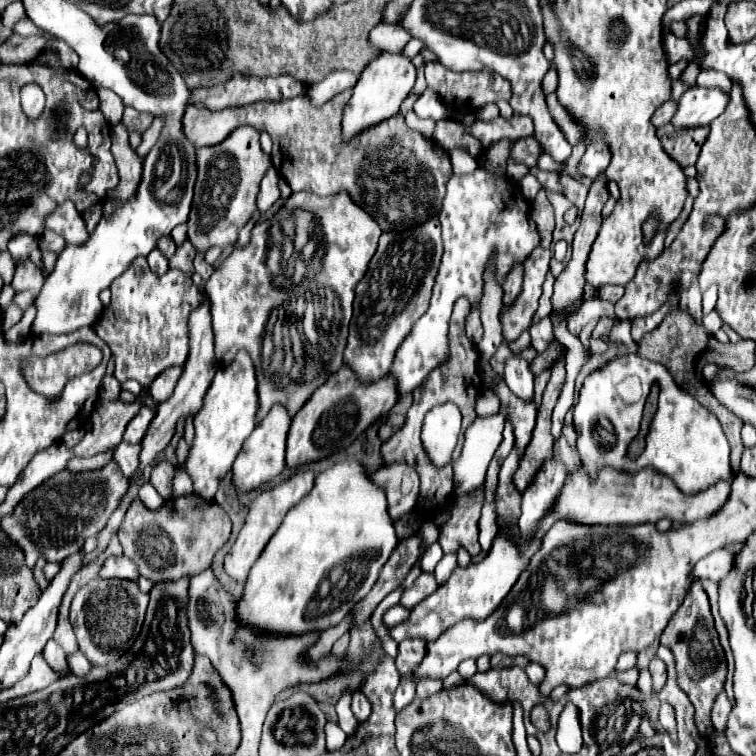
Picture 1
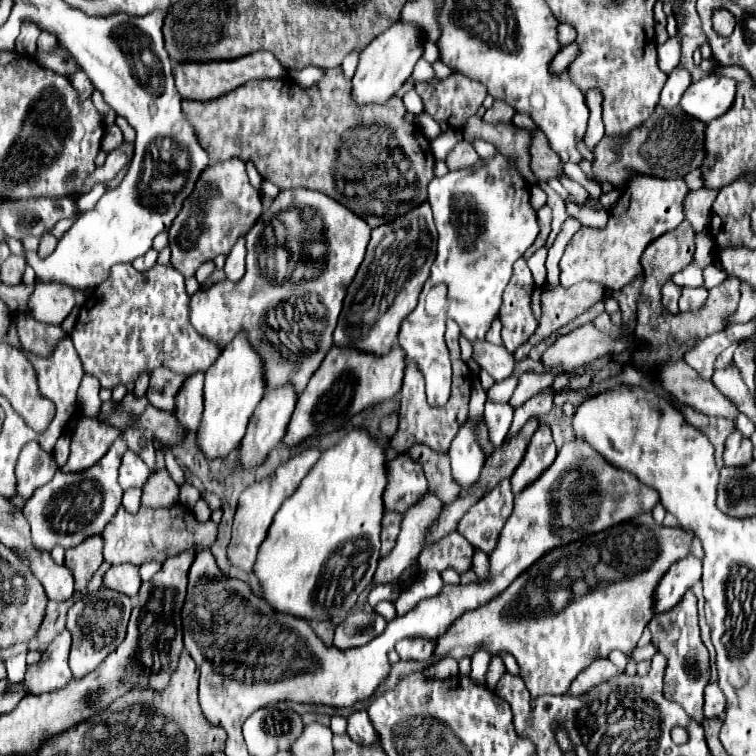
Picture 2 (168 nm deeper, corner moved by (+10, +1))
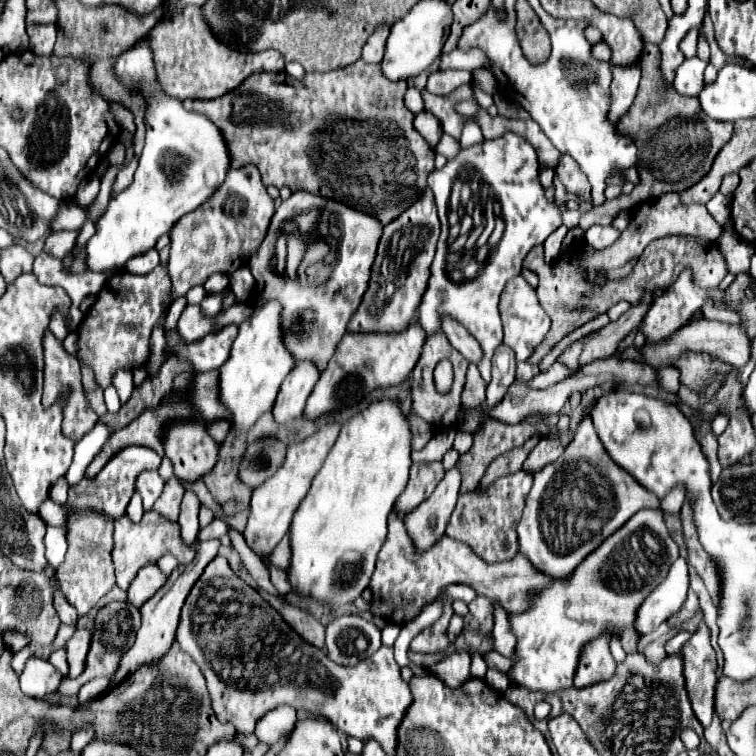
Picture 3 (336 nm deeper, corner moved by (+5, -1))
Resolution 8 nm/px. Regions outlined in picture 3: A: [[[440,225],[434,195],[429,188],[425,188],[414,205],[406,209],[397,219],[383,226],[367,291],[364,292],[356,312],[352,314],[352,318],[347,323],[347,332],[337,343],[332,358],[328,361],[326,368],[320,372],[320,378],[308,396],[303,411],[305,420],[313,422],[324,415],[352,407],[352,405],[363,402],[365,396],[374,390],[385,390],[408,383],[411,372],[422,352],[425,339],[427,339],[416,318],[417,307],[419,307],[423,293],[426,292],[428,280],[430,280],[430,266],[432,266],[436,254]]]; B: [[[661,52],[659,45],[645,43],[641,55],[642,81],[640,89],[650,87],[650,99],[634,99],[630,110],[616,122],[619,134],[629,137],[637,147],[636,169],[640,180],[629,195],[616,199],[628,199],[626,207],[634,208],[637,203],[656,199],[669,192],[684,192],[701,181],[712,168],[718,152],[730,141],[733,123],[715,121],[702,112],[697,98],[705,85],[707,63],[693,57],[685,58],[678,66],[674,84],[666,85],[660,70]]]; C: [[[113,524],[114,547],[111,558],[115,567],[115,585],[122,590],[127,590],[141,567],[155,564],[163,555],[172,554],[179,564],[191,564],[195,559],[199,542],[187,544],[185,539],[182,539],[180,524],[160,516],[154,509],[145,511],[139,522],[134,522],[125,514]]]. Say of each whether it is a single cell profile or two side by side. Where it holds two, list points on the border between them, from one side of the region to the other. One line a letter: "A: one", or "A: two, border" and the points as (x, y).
A: two, border (415, 316), (404, 330), (397, 333), (347, 332)
B: two, border (673, 86), (679, 94), (696, 97)
C: one

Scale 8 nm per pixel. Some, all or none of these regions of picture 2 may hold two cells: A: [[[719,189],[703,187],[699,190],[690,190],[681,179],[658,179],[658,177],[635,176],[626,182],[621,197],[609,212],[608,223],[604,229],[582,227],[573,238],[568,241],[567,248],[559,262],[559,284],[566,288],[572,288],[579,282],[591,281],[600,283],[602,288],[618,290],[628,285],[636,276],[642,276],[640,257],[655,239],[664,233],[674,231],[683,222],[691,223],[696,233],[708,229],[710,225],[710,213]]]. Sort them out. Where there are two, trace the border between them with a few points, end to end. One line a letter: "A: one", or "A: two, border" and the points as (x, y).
A: two, border (690, 190), (684, 199), (684, 212), (687, 220)

